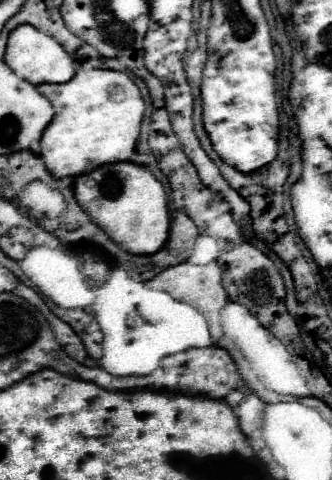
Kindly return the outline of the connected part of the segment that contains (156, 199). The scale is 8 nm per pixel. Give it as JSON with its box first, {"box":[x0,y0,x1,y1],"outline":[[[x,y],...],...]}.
{"box":[74,161,170,255],"outline":[[[120,161],[100,165],[98,169],[76,177],[74,197],[90,219],[128,253],[152,255],[168,239],[170,215],[162,183],[142,165]]]}

